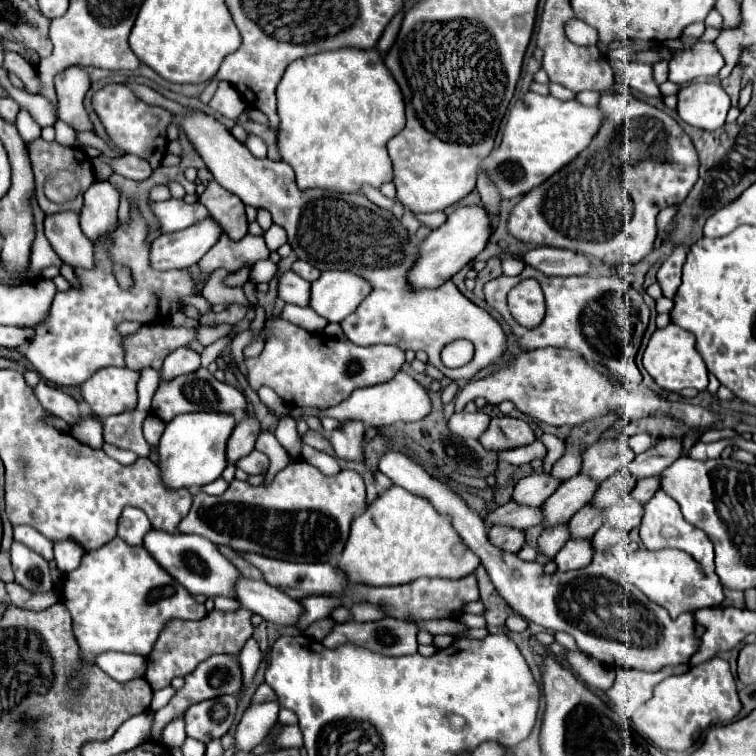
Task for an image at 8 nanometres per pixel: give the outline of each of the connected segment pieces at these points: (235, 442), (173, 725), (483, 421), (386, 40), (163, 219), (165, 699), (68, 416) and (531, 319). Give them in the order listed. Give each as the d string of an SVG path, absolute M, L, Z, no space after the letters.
M244 416L236 424L236 428L228 440L228 452L226 452L228 462L238 462L242 456L250 454L254 450L254 444L256 444L256 438L260 432L262 432L260 422L254 416Z
M172 720L166 728L164 728L164 734L162 734L164 742L172 748L180 748L186 740L186 732L184 732L184 720Z
M454 412L448 420L448 428L452 434L460 438L480 438L480 434L488 428L490 416L484 412Z
M398 12L398 14L392 18L392 22L386 26L386 30L384 30L384 34L382 34L380 42L378 42L378 50L380 50L382 54L386 54L388 48L394 44L396 36L398 36L398 30L400 30L400 24L402 24L402 18L404 18L404 12Z
M170 198L166 202L154 202L152 210L158 216L160 228L164 232L184 230L184 228L192 226L194 222L208 216L208 210L200 202L186 204L184 200L176 200L176 198Z
M170 685L164 689L155 691L151 702L151 710L157 711L164 707L176 693L176 690Z
M38 382L34 386L34 394L38 398L38 402L44 406L46 412L50 412L56 418L62 418L64 422L68 422L70 426L74 426L80 418L80 410L78 404L72 396L68 396L66 392L48 386L46 382Z
M534 278L516 284L508 292L507 302L514 319L526 328L537 327L546 313L542 288Z

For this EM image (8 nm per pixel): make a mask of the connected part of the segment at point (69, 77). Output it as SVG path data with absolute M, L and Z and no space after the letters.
M70 66L56 74L56 94L58 94L58 116L76 132L94 130L88 112L84 108L84 96L90 88L88 74L80 66Z

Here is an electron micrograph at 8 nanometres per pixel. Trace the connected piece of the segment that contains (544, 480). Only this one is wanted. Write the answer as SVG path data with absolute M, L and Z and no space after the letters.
M532 474L522 478L516 488L514 488L514 500L518 504L528 504L528 506L542 506L556 488L562 482L558 478L552 478L552 474Z

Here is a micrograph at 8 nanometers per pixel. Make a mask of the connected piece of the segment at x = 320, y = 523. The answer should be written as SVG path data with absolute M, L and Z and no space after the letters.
M296 460L270 484L252 486L234 478L222 496L198 492L178 532L204 536L212 544L224 544L236 552L256 552L288 562L336 562L350 536L352 520L364 510L366 492L358 472L342 470L326 476L306 460Z

